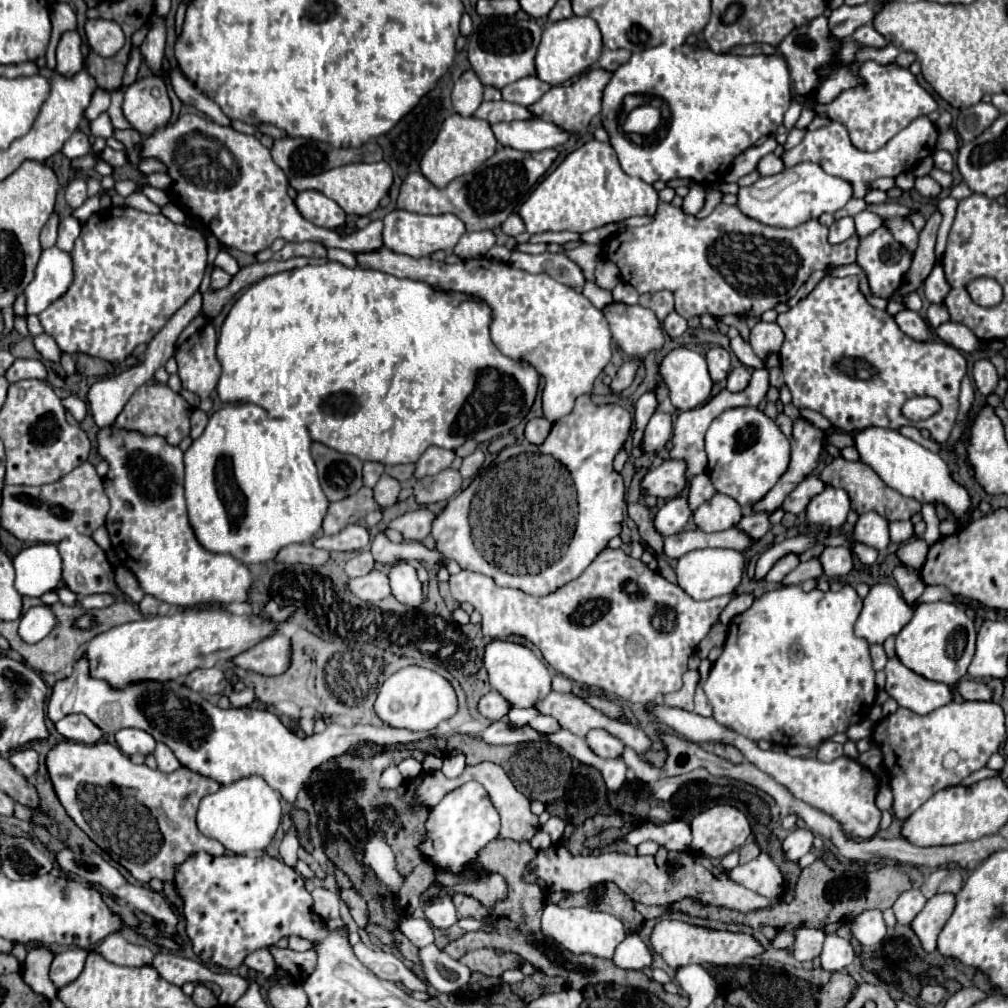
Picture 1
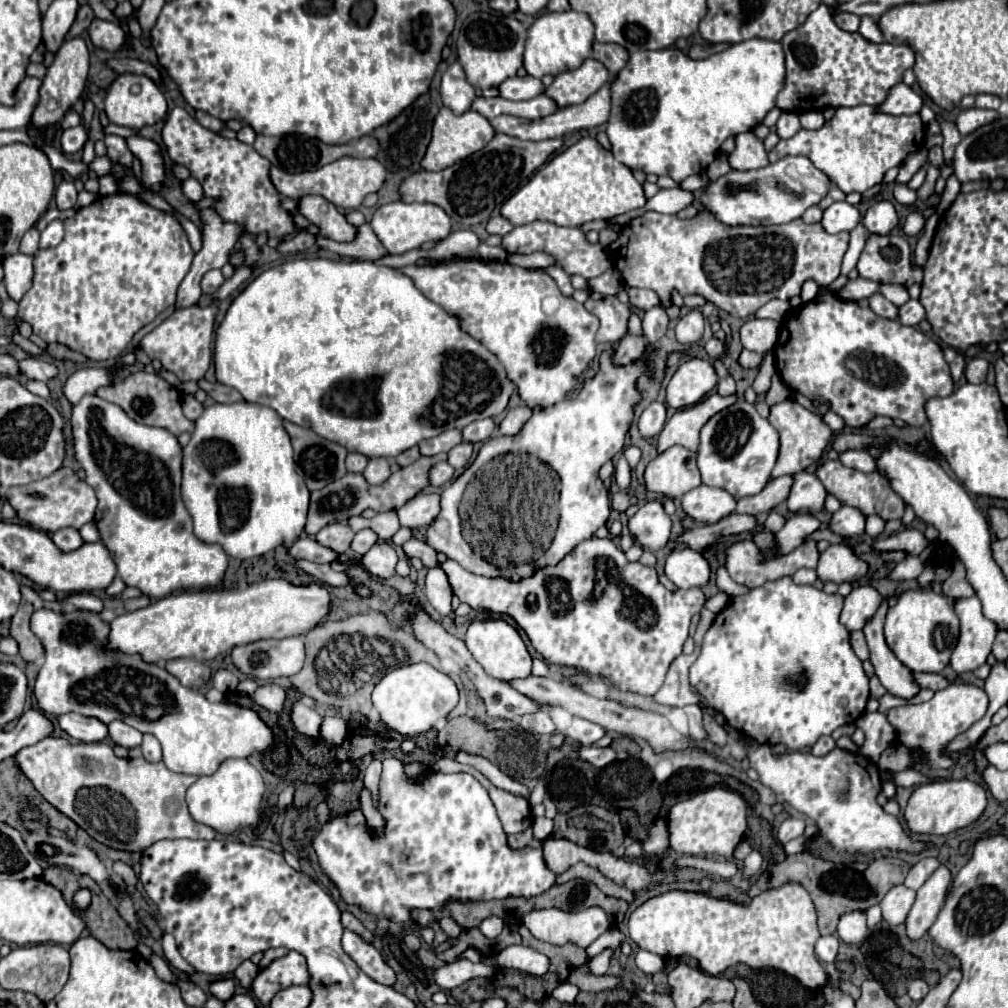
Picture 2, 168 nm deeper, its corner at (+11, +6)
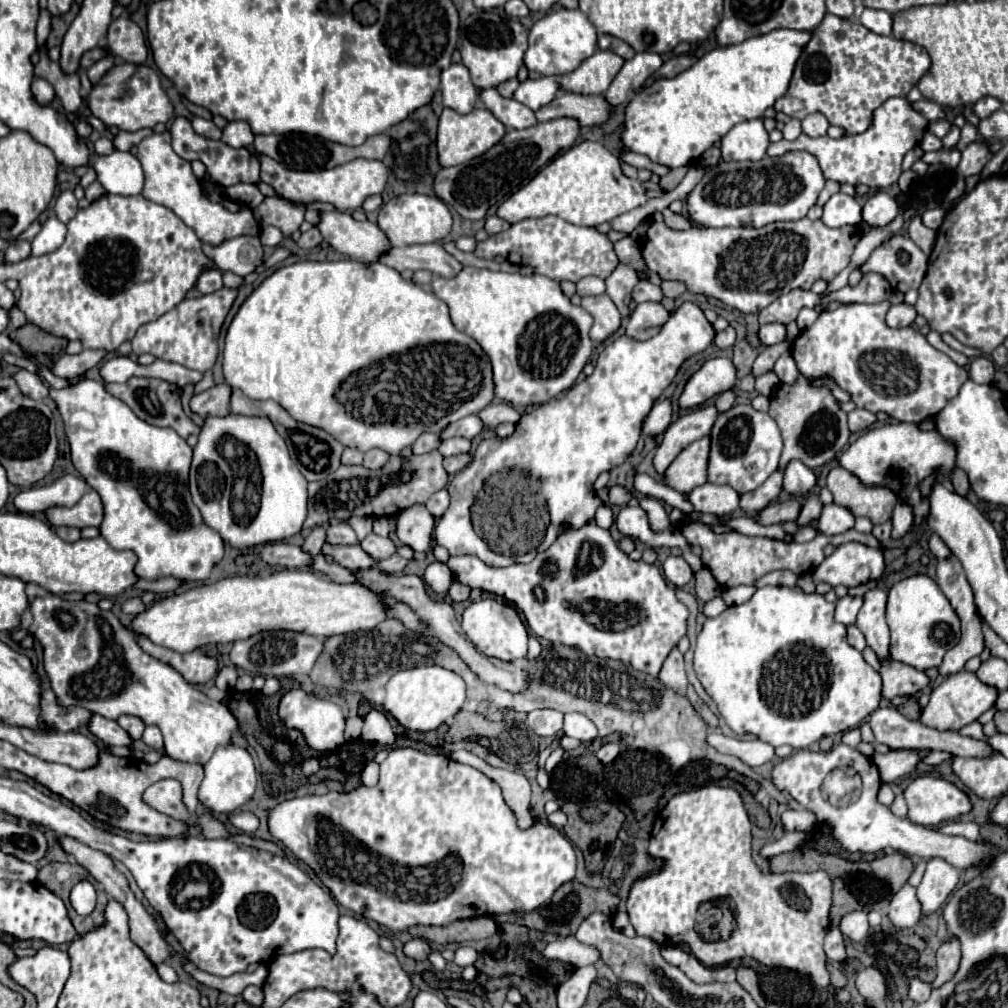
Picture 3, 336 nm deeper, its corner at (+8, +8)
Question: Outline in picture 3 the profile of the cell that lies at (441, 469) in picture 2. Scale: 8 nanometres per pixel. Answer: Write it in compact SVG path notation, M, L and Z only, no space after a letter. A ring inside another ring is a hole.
M461 453L461 455L453 455L453 457L445 457L443 465L445 465L449 475L455 475L457 471L461 471L471 461L471 457L473 457L471 453Z

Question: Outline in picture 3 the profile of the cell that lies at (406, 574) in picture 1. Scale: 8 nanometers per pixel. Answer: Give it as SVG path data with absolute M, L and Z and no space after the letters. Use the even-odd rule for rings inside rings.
M375 533L367 535L363 541L361 541L361 547L363 551L367 551L373 559L387 559L389 555L395 553L395 545L389 537L379 537Z

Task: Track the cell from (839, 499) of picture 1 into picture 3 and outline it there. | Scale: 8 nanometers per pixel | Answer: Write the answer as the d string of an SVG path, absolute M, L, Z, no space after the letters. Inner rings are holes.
M791 461L783 471L783 483L785 483L783 487L787 493L803 497L815 487L817 479L815 479L813 471L809 467L805 467L801 461Z

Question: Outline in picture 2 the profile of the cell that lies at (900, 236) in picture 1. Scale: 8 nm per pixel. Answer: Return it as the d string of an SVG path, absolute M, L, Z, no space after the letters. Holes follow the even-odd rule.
M880 201L866 211L862 223L870 233L882 235L882 233L890 233L898 225L898 215L890 201Z

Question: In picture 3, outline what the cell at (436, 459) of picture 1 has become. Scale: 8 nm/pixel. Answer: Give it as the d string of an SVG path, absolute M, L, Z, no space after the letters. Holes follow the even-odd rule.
M471 413L469 417L463 417L461 421L455 421L453 425L449 425L445 431L443 431L443 439L447 437L465 437L465 439L473 439L477 435L483 433L483 421L477 413Z

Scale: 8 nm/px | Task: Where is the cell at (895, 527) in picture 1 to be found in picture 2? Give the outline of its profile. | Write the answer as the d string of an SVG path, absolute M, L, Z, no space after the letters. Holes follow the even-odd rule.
M868 515L866 517L866 535L870 537L878 537L886 527L886 521L878 519L878 515Z

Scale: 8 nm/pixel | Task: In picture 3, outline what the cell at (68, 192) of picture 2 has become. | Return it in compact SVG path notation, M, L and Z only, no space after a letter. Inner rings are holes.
M63 191L55 203L55 213L57 213L57 219L63 221L63 223L69 223L75 213L77 213L77 199L73 195L73 191Z

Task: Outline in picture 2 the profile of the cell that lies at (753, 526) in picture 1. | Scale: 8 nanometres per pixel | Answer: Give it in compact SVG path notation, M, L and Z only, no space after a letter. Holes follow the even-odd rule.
M792 475L770 479L768 485L758 495L740 499L738 505L736 505L736 513L754 515L756 517L756 515L760 515L764 511L772 511L774 507L778 507L780 503L784 503L788 499L792 483L794 483L794 477Z

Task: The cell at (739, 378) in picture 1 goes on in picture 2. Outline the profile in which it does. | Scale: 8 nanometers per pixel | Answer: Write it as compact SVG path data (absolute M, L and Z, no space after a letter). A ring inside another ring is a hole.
M728 375L728 377L720 379L718 385L716 385L716 391L718 391L720 395L732 395L732 393L736 393L736 381L734 381L734 377Z

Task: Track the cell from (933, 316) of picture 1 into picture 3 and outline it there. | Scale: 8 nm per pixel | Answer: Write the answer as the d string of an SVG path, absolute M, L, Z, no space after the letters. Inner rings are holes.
M899 303L899 305L891 305L891 309L885 315L885 323L889 327L909 327L909 325L913 325L915 317L917 317L915 307Z

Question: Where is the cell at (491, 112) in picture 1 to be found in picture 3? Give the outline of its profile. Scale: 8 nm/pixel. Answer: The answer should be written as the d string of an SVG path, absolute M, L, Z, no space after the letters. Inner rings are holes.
M559 91L557 97L541 107L537 113L539 121L549 121L557 117L573 117L581 125L603 125L611 119L613 107L605 95L577 95L569 91Z

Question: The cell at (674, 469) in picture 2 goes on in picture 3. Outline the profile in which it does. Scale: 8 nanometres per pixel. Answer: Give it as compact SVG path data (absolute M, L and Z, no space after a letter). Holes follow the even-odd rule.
M709 437L691 443L665 471L665 485L679 493L691 493L695 487L707 483Z

